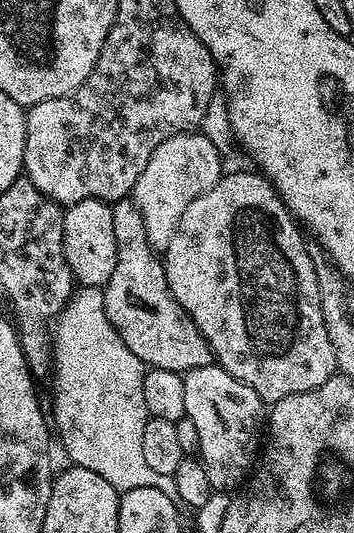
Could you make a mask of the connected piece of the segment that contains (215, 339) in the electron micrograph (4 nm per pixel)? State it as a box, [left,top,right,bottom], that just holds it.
[165,173,336,404]

